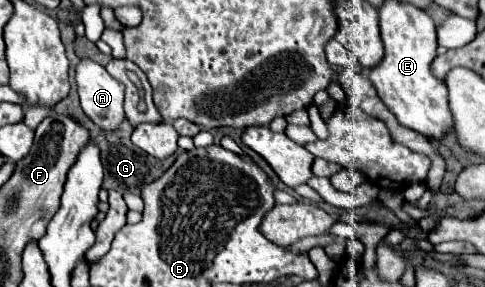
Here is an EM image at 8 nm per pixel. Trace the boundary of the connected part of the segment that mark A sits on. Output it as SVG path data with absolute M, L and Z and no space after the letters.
M81 59L77 65L77 87L85 115L101 131L117 131L125 119L125 85L113 79L105 67L91 59Z

